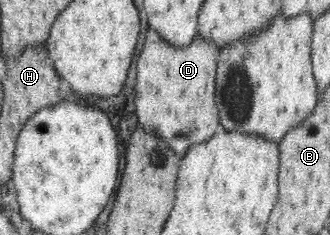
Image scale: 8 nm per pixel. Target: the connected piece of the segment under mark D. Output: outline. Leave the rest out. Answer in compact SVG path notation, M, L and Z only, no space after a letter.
M148 27L143 50L136 61L137 123L171 146L182 159L190 145L210 140L220 130L215 79L219 50L199 33L188 47L174 47Z

